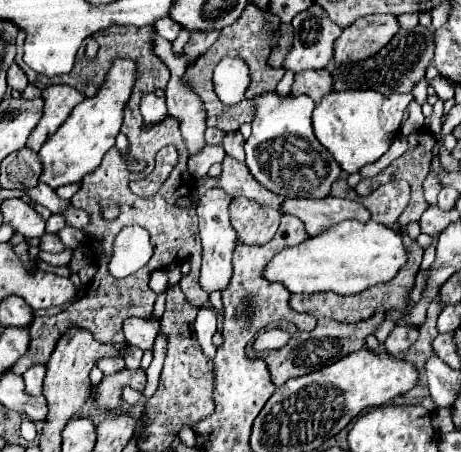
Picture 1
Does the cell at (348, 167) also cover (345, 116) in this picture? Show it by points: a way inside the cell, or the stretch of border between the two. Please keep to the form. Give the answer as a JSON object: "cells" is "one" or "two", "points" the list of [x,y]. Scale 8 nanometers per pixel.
{"cells":"one","points":[[349,145]]}

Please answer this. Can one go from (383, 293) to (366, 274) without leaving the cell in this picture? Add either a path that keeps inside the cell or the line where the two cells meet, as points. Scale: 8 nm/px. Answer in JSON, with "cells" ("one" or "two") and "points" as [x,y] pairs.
{"cells":"two","points":[[331,291],[339,295],[354,295],[365,292],[368,288],[376,287],[378,284],[391,282],[398,275],[398,272],[404,269],[408,261]]}

